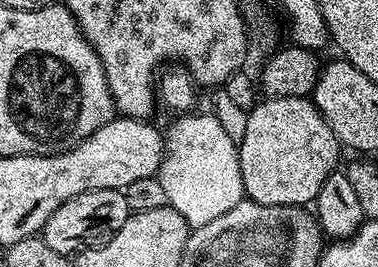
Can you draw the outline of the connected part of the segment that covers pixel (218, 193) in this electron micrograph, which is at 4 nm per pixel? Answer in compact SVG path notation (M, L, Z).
M183 114L171 124L171 129L166 129L165 139L163 142L163 161L159 163L159 171L157 177L161 182L162 189L165 190L165 198L170 208L177 210L177 214L181 214L181 218L185 218L185 222L192 229L205 226L205 222L213 222L213 218L221 218L221 214L225 214L225 210L233 210L233 206L237 206L237 202L245 199L243 191L243 179L241 178L241 162L239 161L239 145L236 137L231 137L227 133L227 128L215 116L193 116L194 114Z

